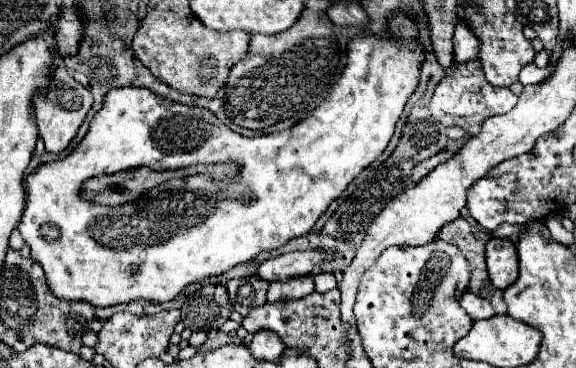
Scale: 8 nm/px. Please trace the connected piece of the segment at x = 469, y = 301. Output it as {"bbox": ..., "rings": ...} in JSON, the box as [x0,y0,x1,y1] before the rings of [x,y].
{"bbox":[461,292,495,320],"rings":[[[465,292],[463,298],[461,298],[461,308],[467,310],[467,314],[473,318],[473,320],[485,320],[485,318],[491,318],[495,316],[495,310],[493,306],[479,294],[473,294],[473,292]]]}

